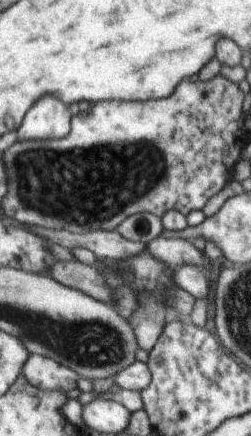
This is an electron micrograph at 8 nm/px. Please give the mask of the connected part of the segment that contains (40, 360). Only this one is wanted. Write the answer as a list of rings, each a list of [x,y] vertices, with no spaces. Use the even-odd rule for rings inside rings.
[[[30,354],[22,374],[35,387],[66,393],[78,387],[79,375],[55,359],[40,354]]]

